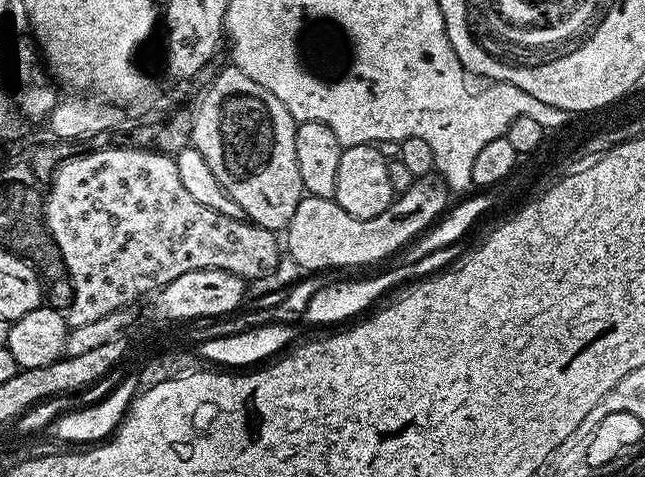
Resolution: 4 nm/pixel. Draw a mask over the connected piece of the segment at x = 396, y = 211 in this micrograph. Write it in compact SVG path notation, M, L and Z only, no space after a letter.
M431 172L424 176L415 177L409 190L402 192L396 199L393 199L390 206L386 208L379 216L375 216L372 219L358 219L354 218L353 215L346 213L346 210L342 210L340 206L335 202L335 199L322 199L317 196L305 195L301 197L297 209L294 212L294 216L291 218L286 229L286 235L288 235L288 244L286 240L286 250L290 252L291 258L306 272L324 272L329 270L328 268L332 266L364 266L366 264L374 264L386 259L388 256L396 253L400 248L405 249L414 239L417 239L424 231L427 231L444 213L449 207L452 198L452 193L448 189L448 184L444 179L439 176L439 173Z

